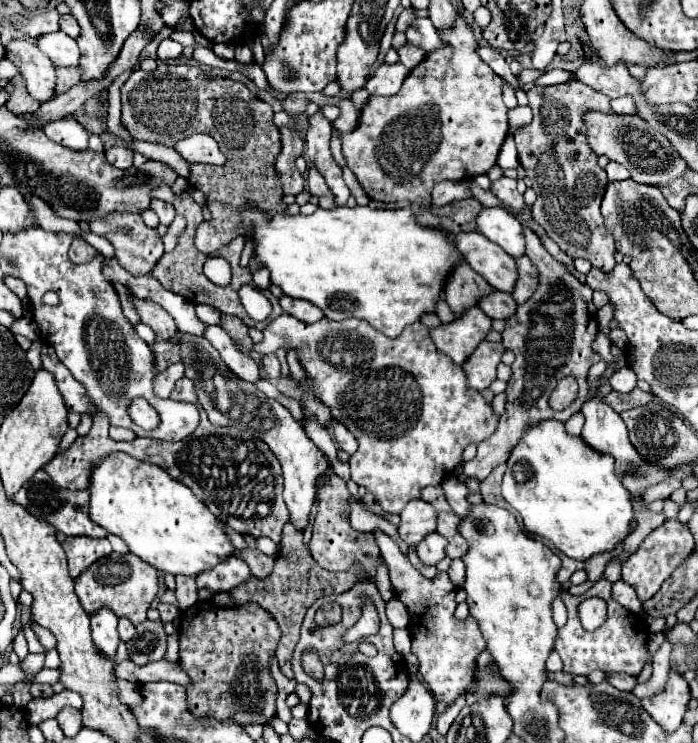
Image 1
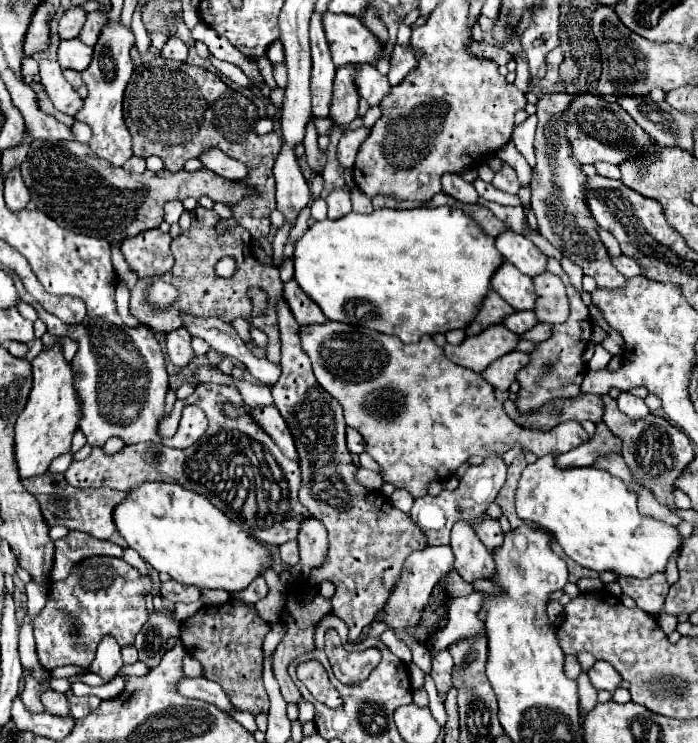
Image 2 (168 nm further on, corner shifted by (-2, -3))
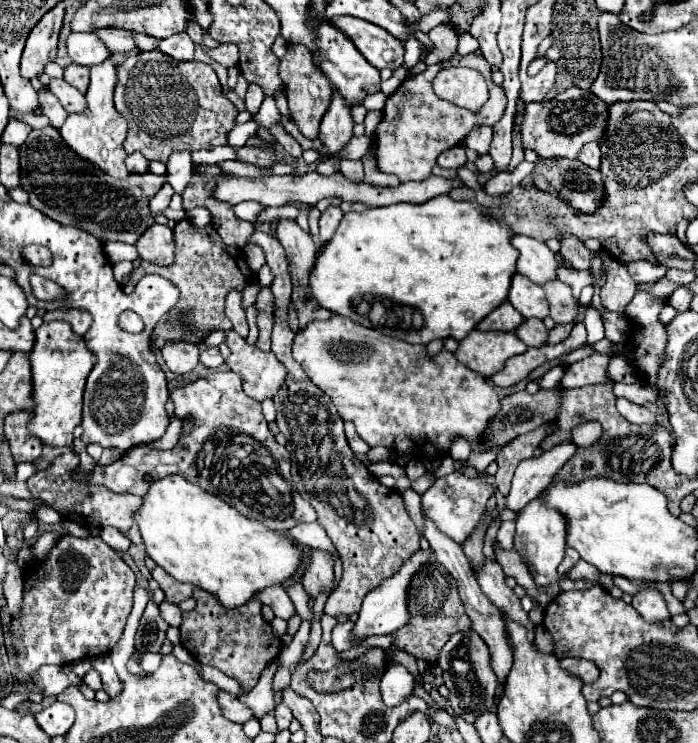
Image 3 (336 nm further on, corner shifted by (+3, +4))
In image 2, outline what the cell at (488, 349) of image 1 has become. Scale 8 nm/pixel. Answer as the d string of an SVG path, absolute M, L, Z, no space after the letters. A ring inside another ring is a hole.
M514 350L512 354L504 354L504 358L498 358L496 362L492 362L492 366L488 366L488 370L484 370L482 378L488 384L492 384L494 388L508 390L516 372L526 364L528 364L528 354Z

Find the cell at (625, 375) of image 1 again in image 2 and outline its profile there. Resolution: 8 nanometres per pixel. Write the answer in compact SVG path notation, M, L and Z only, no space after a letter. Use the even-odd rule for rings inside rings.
M628 390L620 392L620 396L618 396L616 402L618 402L618 408L620 408L624 414L628 414L630 418L634 418L634 420L644 418L644 416L650 412L648 406L644 404L644 400L638 398L638 396L634 396L634 394L630 394Z

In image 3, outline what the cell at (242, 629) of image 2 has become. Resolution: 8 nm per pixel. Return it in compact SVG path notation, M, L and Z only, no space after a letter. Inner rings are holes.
M203 589L193 593L197 607L183 613L181 623L181 645L203 665L211 665L223 671L227 677L239 681L245 691L253 689L263 673L263 669L273 663L283 647L281 639L273 635L273 629L261 617L261 605L257 599L249 601L239 609L225 609L213 595Z

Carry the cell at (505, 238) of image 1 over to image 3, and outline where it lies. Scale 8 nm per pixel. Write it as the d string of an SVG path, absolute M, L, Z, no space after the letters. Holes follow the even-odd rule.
M515 235L511 243L519 251L517 271L521 275L531 279L535 285L543 285L547 281L557 279L557 257L543 241L525 235Z

